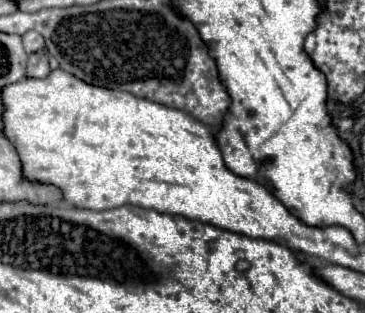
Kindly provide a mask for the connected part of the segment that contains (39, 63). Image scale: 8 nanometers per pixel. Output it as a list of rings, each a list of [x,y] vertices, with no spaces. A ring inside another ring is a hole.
[[[32,53],[28,59],[28,77],[46,77],[50,73],[46,53]]]

